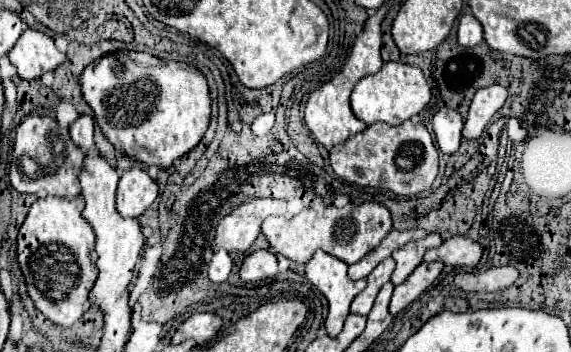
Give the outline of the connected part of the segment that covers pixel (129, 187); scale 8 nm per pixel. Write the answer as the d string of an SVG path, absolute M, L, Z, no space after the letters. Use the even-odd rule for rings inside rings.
M128 169L122 173L116 193L116 209L122 217L140 217L158 197L156 181L144 169Z

